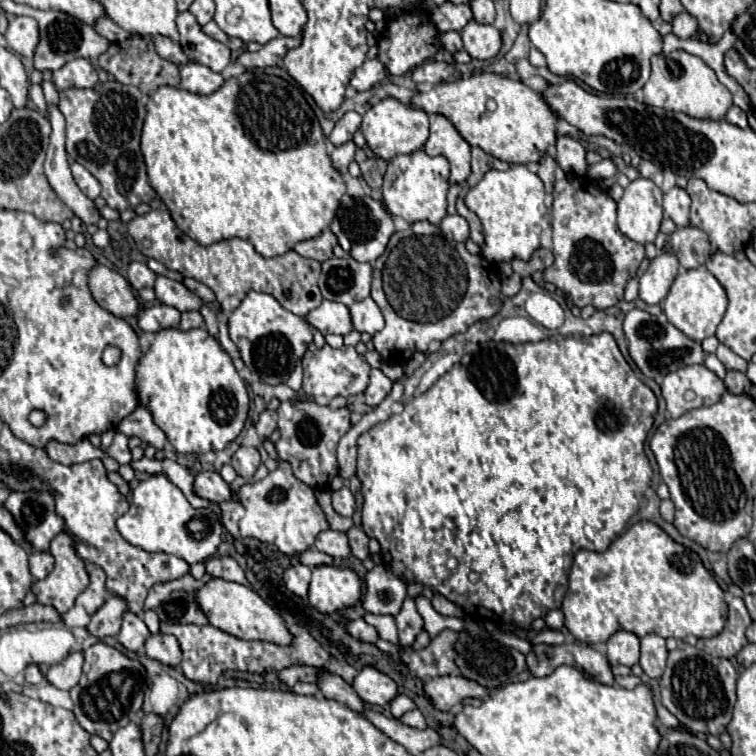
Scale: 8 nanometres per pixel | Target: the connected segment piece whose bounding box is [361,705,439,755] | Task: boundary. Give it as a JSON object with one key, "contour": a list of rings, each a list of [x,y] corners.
{"contour":[[[367,705],[361,715],[365,719],[369,719],[377,729],[381,729],[387,737],[391,737],[393,741],[397,741],[399,745],[403,745],[409,753],[419,755],[431,747],[435,747],[439,743],[439,733],[433,729],[423,729],[417,731],[413,727],[403,725],[401,721],[395,721],[393,717],[385,717],[383,713],[375,711],[371,705]]]}

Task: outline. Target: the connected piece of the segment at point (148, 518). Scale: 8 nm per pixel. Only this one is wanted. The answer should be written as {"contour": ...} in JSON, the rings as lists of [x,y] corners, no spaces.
{"contour":[[[153,475],[131,491],[129,509],[117,519],[121,537],[147,553],[169,553],[187,563],[207,561],[217,553],[223,525],[211,509],[193,509],[187,497],[167,477]]]}

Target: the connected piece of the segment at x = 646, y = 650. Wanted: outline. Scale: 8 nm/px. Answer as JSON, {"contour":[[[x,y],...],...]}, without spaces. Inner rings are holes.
{"contour":[[[647,635],[641,639],[641,661],[639,665],[643,667],[643,671],[653,677],[659,679],[663,675],[665,669],[665,661],[667,661],[667,647],[665,647],[665,639],[659,635]]]}

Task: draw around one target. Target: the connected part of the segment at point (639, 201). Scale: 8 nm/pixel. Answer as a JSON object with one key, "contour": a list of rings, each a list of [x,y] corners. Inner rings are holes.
{"contour":[[[642,160],[638,165],[638,171],[640,173],[639,179],[631,181],[625,187],[625,193],[617,203],[619,205],[619,209],[617,209],[617,227],[621,229],[623,235],[633,239],[635,243],[647,245],[647,243],[655,241],[655,237],[659,233],[661,217],[663,217],[662,200],[665,192],[659,182],[664,181],[665,169],[657,167],[653,161]],[[652,178],[656,179],[653,180]]]}

